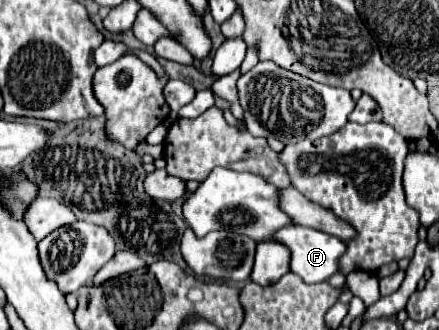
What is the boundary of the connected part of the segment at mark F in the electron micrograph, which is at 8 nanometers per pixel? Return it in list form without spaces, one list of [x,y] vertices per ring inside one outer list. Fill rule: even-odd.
[[[289,224],[289,226],[283,226],[281,230],[277,230],[273,234],[273,240],[289,248],[289,252],[291,252],[289,270],[293,274],[301,276],[303,282],[307,282],[307,284],[325,282],[331,274],[335,274],[339,270],[337,260],[345,252],[345,242],[343,240],[339,240],[339,238],[331,236],[331,234],[311,230],[311,228],[303,228],[303,226],[295,226],[295,224]]]

